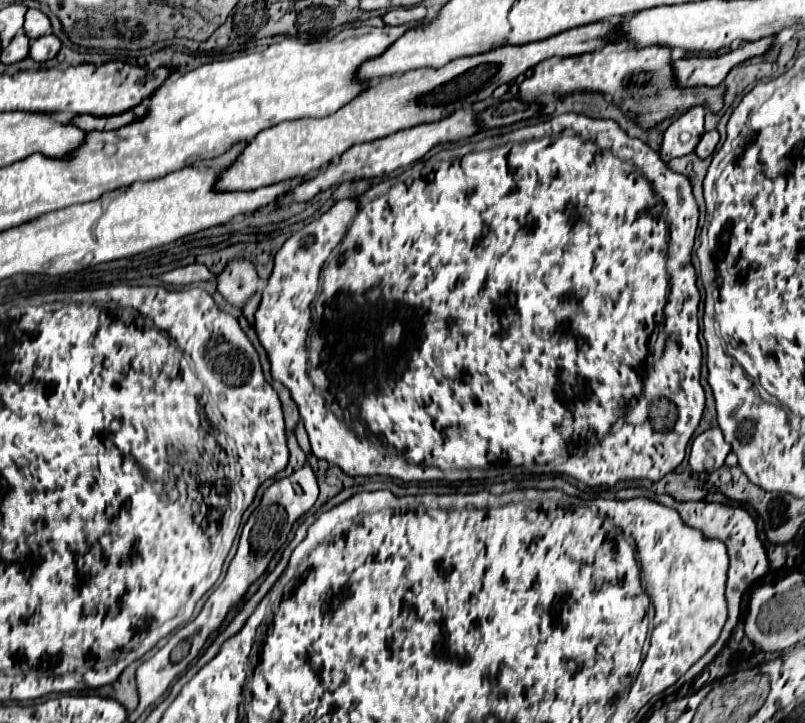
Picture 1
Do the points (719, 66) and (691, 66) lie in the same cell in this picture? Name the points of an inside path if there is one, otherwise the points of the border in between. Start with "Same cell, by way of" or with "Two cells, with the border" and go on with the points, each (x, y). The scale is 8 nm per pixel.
Same cell, by way of (704, 61)

